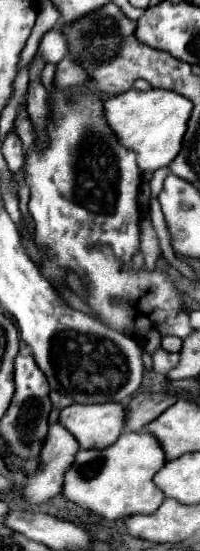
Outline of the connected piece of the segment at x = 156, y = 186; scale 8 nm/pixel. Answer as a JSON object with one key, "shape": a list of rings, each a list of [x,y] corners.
{"shape":[[[169,167],[160,168],[153,173],[153,176],[149,182],[151,188],[151,194],[149,200],[158,197],[163,188],[163,183],[167,175],[170,173]]]}

